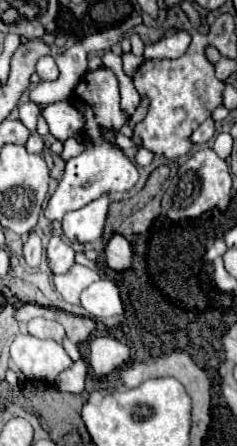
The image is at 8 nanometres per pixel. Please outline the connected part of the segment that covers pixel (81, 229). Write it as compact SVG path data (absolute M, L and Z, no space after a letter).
M101 196L87 206L67 212L63 218L63 234L75 242L95 242L101 238L109 208L109 196Z

